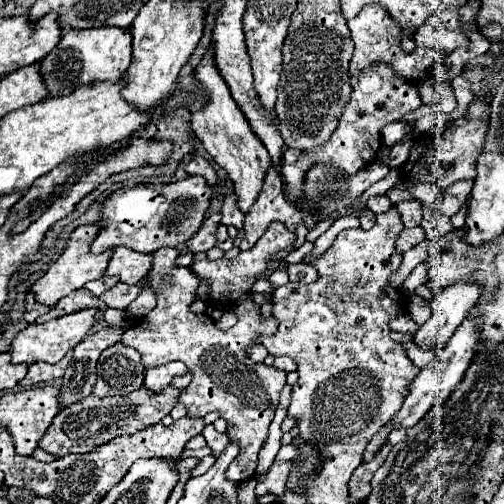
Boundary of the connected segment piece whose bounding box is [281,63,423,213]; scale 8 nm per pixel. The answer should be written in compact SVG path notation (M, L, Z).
M375 63L375 67L369 67L367 71L361 71L357 77L351 77L351 99L347 107L343 109L343 115L339 117L339 127L333 131L331 139L319 147L313 147L311 151L301 151L299 159L293 165L283 165L281 173L285 177L285 195L287 201L291 201L299 211L309 211L307 207L299 205L299 199L303 195L303 179L311 165L315 163L333 163L335 167L343 169L347 175L353 175L367 163L371 163L379 149L381 149L381 129L403 115L419 109L421 97L415 83L407 83L407 79L399 79L387 63Z

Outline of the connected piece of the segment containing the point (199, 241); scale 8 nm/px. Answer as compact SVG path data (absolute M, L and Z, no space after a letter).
M213 213L211 217L207 217L207 221L201 225L201 229L193 235L193 239L187 241L187 247L191 253L201 253L201 251L207 251L211 247L217 245L217 239L215 239L215 233L217 233L217 227L219 227L219 221L221 221L221 215L219 213Z

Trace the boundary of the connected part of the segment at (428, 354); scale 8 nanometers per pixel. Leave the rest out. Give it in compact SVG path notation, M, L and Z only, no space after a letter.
M407 343L407 347L403 347L403 349L405 349L405 353L409 355L409 359L411 359L415 365L419 365L419 367L427 365L427 361L429 361L431 357L435 357L435 351L425 351L425 349L417 347L415 343Z

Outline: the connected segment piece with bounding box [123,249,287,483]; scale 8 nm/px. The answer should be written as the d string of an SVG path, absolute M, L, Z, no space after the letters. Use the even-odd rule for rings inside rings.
M159 249L153 253L153 267L149 271L149 275L143 279L149 283L149 287L157 293L157 307L153 311L149 311L149 315L145 315L143 319L137 321L135 327L131 327L125 335L123 335L123 343L127 347L137 349L143 355L143 365L145 367L157 367L163 365L167 361L183 361L187 365L187 369L193 373L193 381L187 387L187 391L181 395L181 403L187 407L187 415L189 417L205 417L211 411L223 411L227 425L227 435L239 443L239 455L237 459L229 465L227 469L227 479L241 483L253 477L253 469L257 465L257 451L263 445L263 439L267 438L269 426L273 420L275 410L279 403L281 389L285 387L285 371L279 371L277 367L267 367L263 363L253 363L247 353L243 351L243 347L253 345L255 337L259 335L273 335L277 331L277 319L275 317L263 317L261 309L255 307L251 303L251 299L241 299L235 303L233 313L237 315L237 323L229 329L229 331L221 331L215 327L213 319L209 315L203 313L193 313L189 307L195 301L195 289L199 285L199 277L193 275L193 271L189 267L175 267L175 259L177 259L177 249Z

